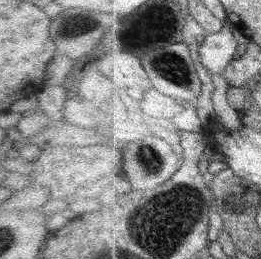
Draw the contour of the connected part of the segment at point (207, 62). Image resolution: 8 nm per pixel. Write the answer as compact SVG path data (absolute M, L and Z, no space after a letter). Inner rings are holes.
M227 20L223 30L215 34L204 35L199 43L199 62L204 68L204 74L224 74L229 67L239 48L239 42L235 40L235 25Z

